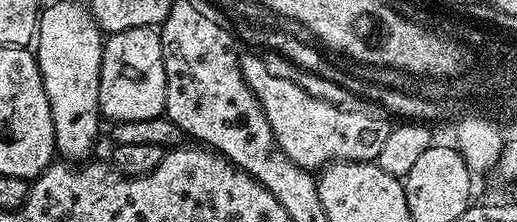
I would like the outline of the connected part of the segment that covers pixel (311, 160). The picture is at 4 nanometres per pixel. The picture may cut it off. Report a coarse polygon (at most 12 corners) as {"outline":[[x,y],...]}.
{"outline":[[240,69],[298,166],[375,162],[389,121],[271,72]]}

